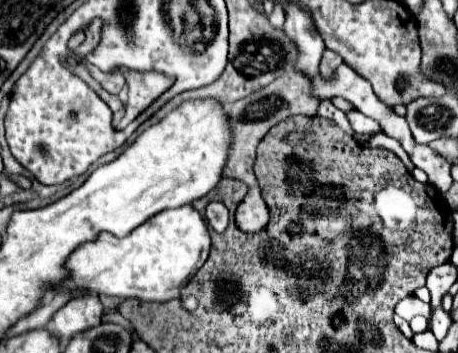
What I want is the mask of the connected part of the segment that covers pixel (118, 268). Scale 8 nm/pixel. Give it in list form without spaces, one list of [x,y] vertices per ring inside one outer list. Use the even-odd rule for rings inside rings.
[[[182,205],[178,209],[164,209],[164,211],[156,213],[154,217],[150,217],[148,221],[144,221],[140,227],[136,227],[126,237],[114,237],[112,233],[100,233],[94,241],[80,245],[64,263],[64,267],[68,269],[68,279],[62,281],[60,285],[54,285],[52,289],[48,289],[46,295],[50,295],[50,299],[52,299],[58,293],[84,291],[84,293],[96,293],[96,295],[122,297],[122,299],[134,297],[134,299],[142,299],[142,301],[164,303],[164,301],[180,297],[180,291],[182,291],[182,287],[186,287],[190,275],[194,275],[208,259],[210,245],[212,245],[212,239],[210,239],[208,223],[196,209],[192,209],[192,205]]]

